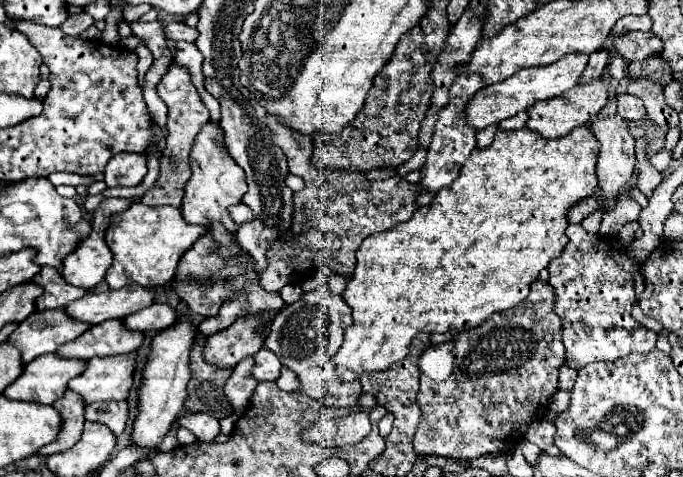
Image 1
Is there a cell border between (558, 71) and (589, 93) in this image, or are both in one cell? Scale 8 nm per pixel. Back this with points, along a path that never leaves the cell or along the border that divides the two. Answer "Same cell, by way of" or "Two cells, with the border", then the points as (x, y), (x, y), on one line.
Two cells, with the border (528, 111), (531, 106), (535, 105), (535, 102), (557, 98), (557, 96), (561, 96), (561, 94), (564, 94), (567, 90), (580, 83)

